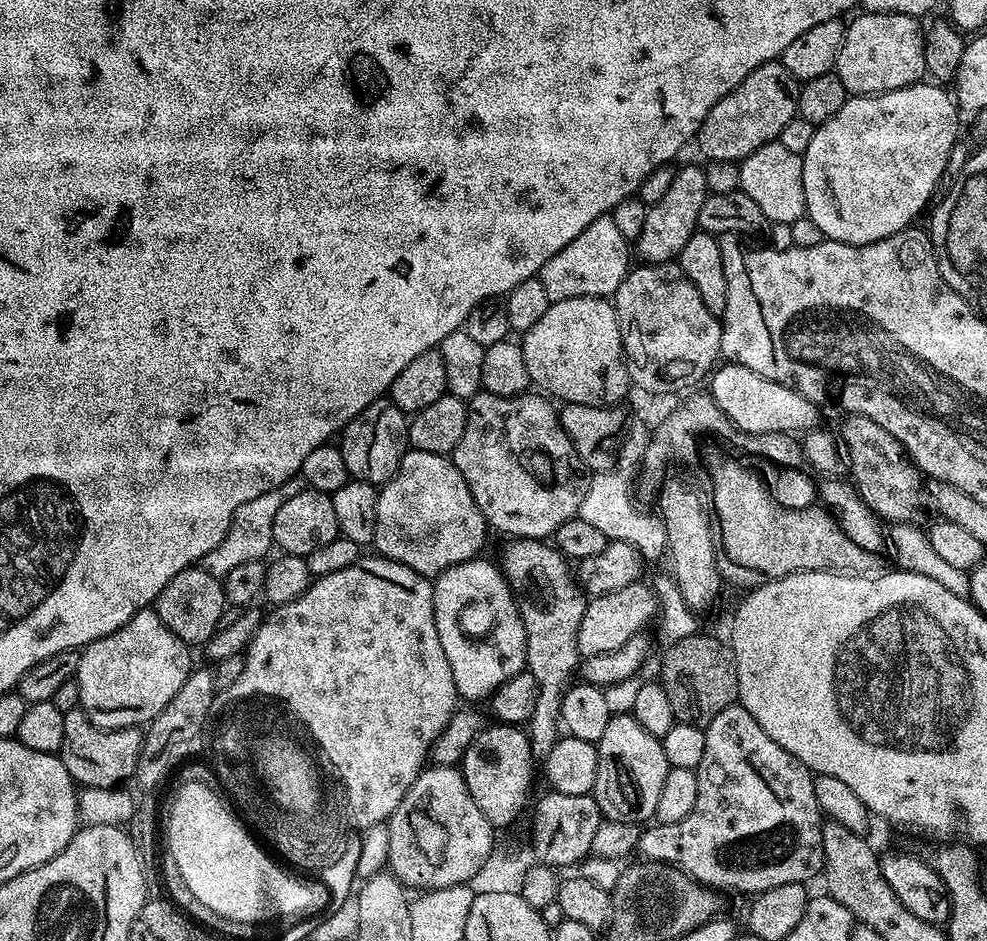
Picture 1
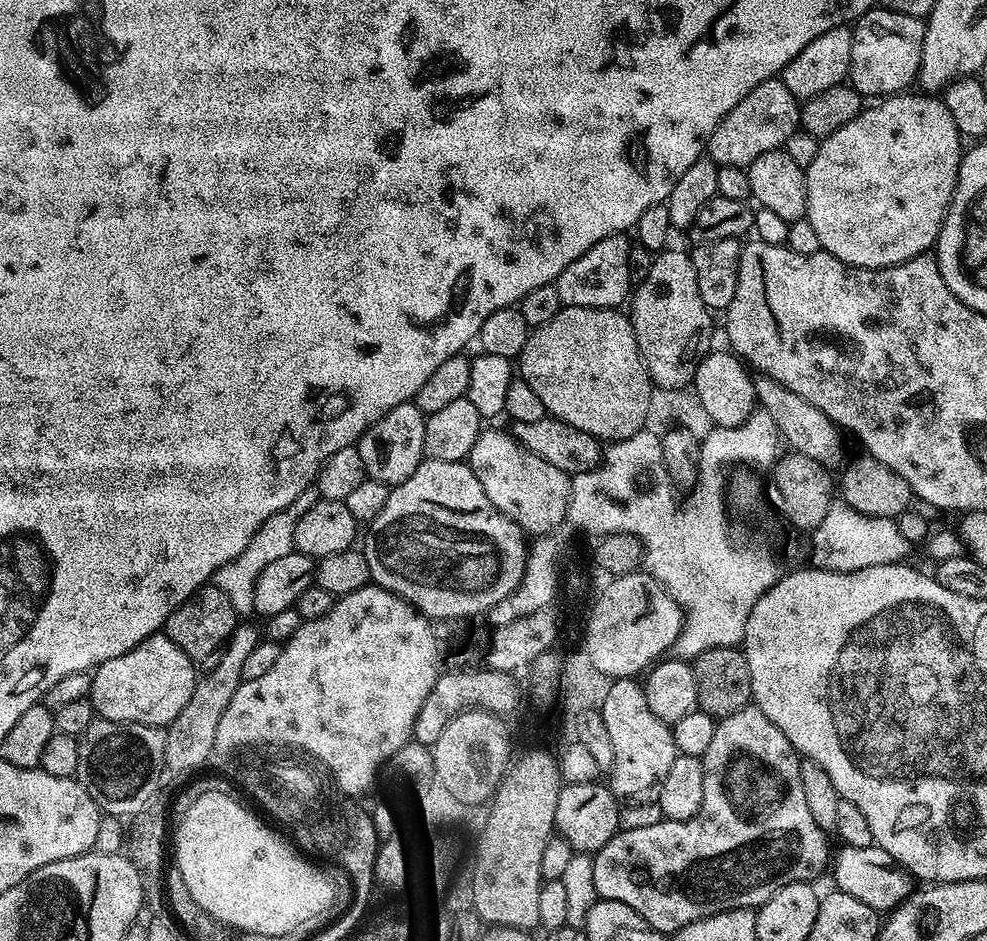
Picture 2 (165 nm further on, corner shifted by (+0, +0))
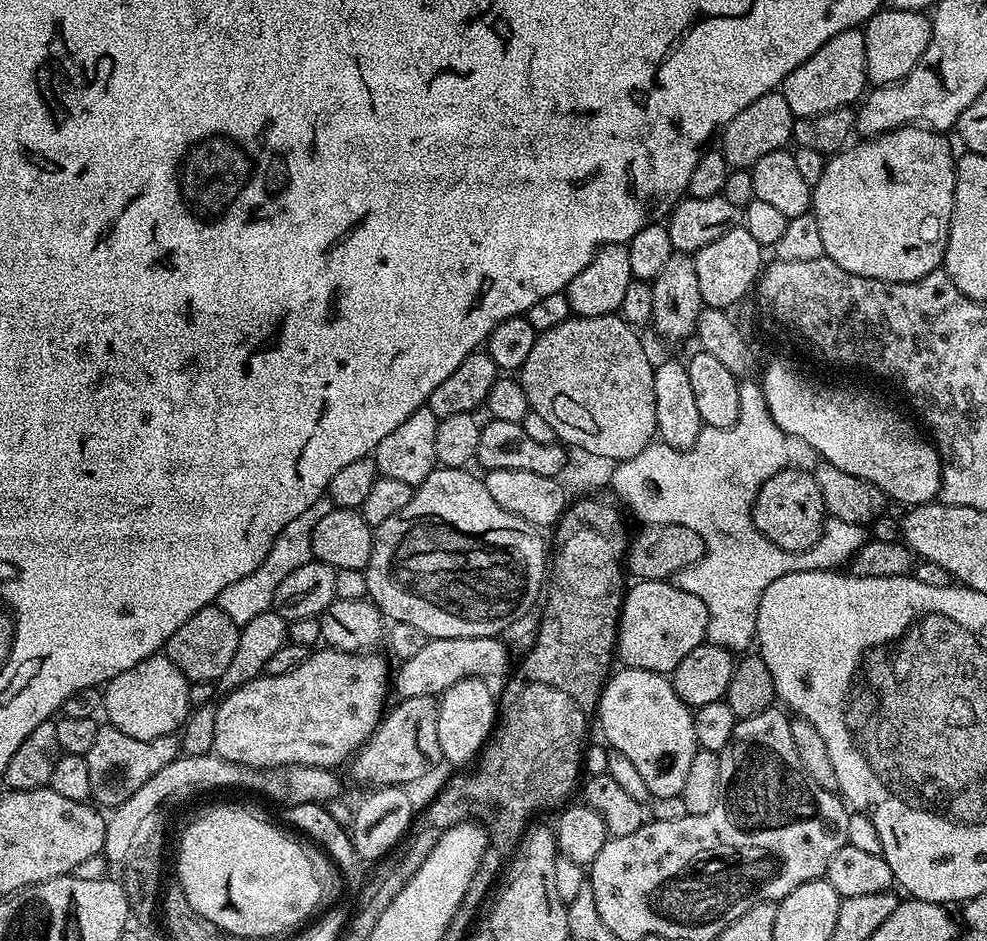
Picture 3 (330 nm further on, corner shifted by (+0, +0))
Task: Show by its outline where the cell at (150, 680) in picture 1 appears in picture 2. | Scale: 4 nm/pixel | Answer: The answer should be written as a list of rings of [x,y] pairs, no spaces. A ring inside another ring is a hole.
[[[157,634],[146,638],[134,650],[102,662],[92,672],[90,699],[95,715],[119,724],[167,726],[182,714],[182,706],[190,702],[198,679],[196,668],[194,661],[178,650],[168,636]]]

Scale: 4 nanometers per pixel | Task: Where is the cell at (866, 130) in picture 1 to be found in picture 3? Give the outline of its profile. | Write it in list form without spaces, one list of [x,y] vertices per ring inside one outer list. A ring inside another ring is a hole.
[[[927,126],[895,128],[892,132],[881,132],[879,136],[861,139],[859,141],[861,144],[853,143],[851,146],[845,147],[825,163],[822,178],[818,178],[818,182],[812,185],[810,211],[812,215],[818,218],[824,255],[828,259],[838,266],[842,266],[842,270],[846,270],[849,274],[858,274],[859,276],[885,280],[886,282],[914,282],[926,274],[937,271],[943,265],[944,251],[948,245],[948,231],[952,221],[952,207],[956,197],[956,156],[944,136],[947,135]]]

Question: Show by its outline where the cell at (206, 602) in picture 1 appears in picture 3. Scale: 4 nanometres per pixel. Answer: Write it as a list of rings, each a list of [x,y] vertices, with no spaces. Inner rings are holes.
[[[209,606],[186,618],[186,622],[182,622],[182,626],[170,634],[162,652],[170,658],[170,662],[174,662],[174,666],[178,666],[178,670],[184,672],[189,682],[218,682],[230,666],[234,650],[238,650],[239,637],[238,625],[230,622],[230,617],[221,608]]]

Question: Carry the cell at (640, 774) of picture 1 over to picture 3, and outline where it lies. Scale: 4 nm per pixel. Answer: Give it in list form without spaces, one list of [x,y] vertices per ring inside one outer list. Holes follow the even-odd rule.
[[[627,666],[619,670],[609,675],[598,701],[603,739],[615,751],[630,758],[638,774],[642,774],[642,782],[646,782],[649,797],[662,799],[679,796],[682,786],[686,786],[690,762],[698,751],[692,721],[693,709],[678,698],[667,675]]]

